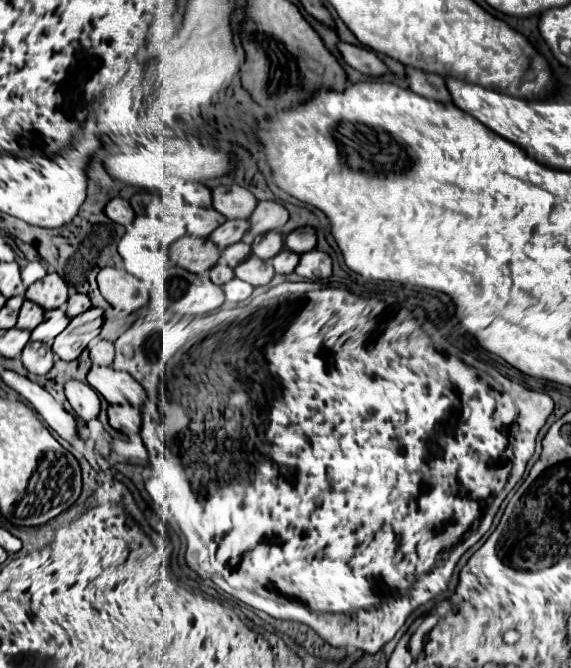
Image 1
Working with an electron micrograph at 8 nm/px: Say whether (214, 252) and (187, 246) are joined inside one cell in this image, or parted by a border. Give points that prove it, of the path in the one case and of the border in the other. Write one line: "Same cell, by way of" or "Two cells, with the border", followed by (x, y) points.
Same cell, by way of (210, 252), (194, 243)

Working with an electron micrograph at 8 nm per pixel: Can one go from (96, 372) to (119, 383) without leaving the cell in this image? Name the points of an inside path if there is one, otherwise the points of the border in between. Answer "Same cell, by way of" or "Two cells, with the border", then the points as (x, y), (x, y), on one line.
Same cell, by way of (108, 378)

